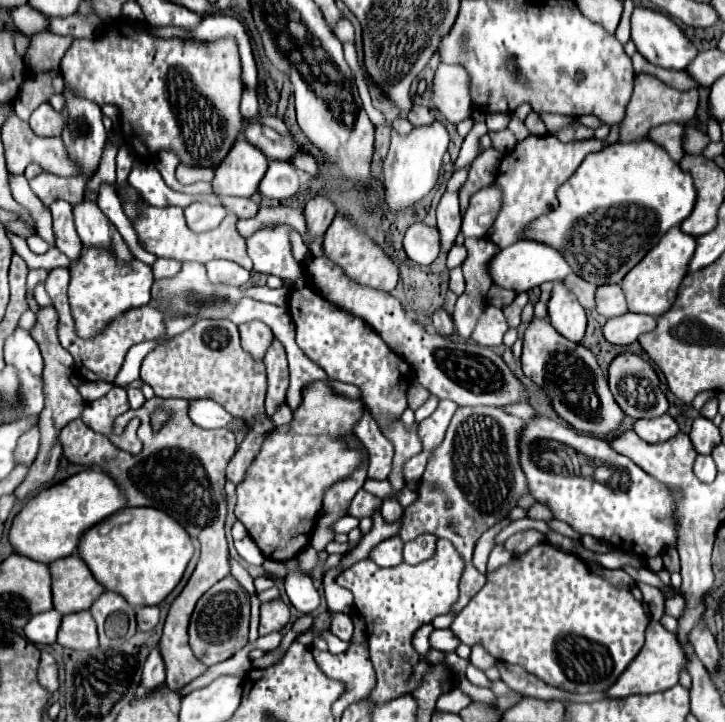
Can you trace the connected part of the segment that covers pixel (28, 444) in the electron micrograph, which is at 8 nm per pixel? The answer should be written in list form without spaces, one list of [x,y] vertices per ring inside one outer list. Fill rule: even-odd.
[[[38,423],[34,427],[30,427],[20,439],[18,439],[18,447],[16,447],[16,457],[20,459],[20,463],[30,465],[34,463],[36,455],[38,455],[38,447],[40,447],[40,429]]]

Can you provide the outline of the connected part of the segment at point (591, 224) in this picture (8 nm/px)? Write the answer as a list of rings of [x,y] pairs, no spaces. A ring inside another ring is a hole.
[[[642,139],[632,143],[612,143],[598,153],[590,153],[574,175],[558,189],[558,201],[560,205],[556,211],[542,215],[532,223],[532,227],[528,227],[528,239],[558,249],[572,265],[574,273],[582,279],[596,285],[606,285],[620,283],[624,275],[638,261],[642,261],[652,247],[656,247],[670,227],[680,225],[692,213],[696,203],[696,187],[692,175],[682,171],[668,151],[664,151],[664,147],[652,143],[650,139]]]

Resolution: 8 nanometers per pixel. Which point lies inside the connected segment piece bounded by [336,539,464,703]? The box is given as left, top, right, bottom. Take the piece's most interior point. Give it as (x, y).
(394, 602)

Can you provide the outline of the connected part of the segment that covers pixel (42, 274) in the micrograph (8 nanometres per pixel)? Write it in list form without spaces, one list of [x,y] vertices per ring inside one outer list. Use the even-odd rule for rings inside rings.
[[[32,269],[30,273],[28,273],[28,283],[26,283],[26,289],[28,289],[28,293],[34,297],[34,289],[40,285],[40,283],[44,283],[46,279],[48,279],[48,273],[50,271],[42,271],[42,269]]]

